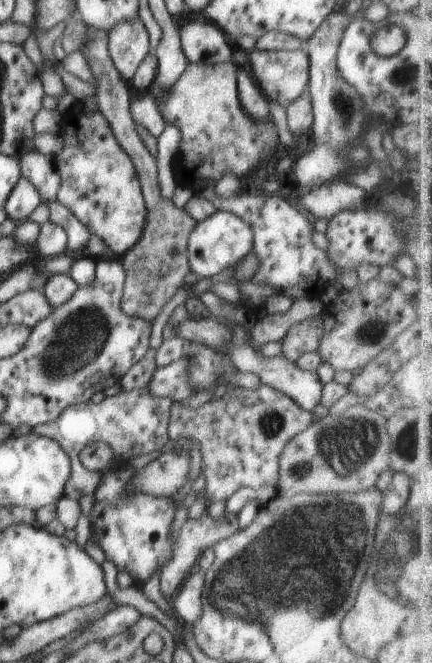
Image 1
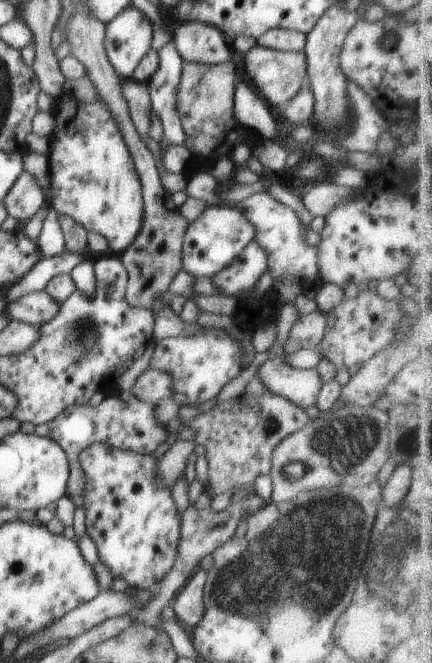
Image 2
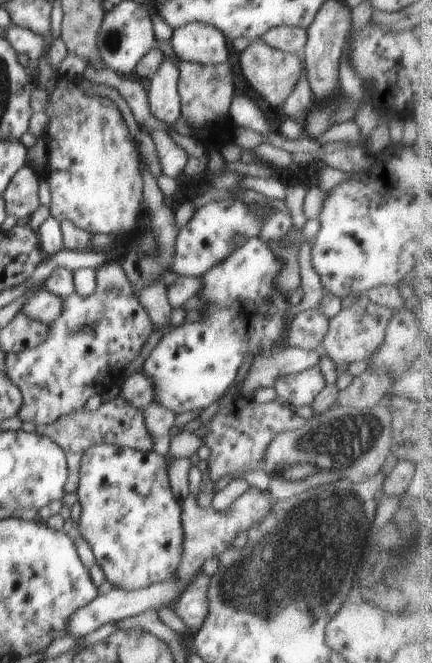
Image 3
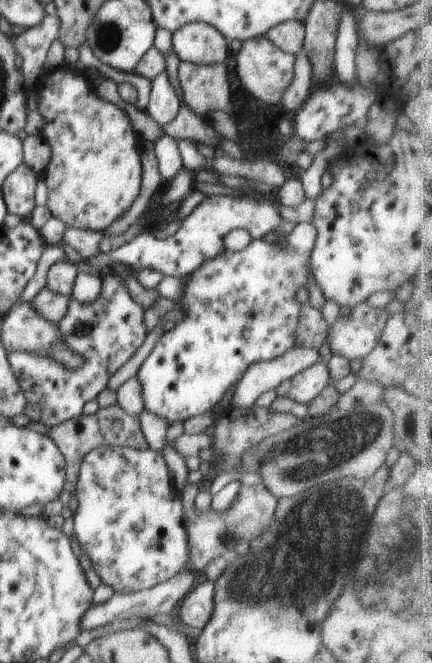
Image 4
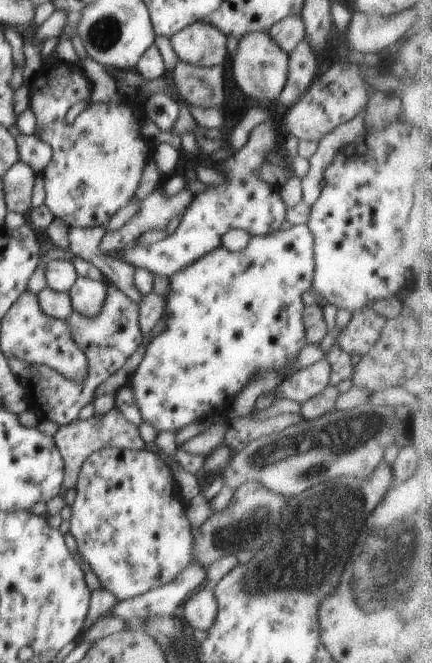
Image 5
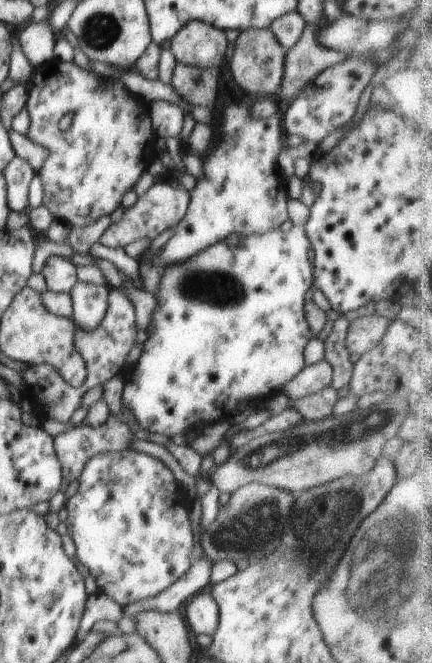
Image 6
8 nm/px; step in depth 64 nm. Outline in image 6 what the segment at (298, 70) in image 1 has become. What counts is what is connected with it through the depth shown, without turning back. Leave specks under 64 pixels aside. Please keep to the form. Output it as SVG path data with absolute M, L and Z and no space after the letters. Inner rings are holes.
M270 29L242 31L234 43L232 56L232 76L252 96L273 98L277 96L284 77L286 50L278 43Z

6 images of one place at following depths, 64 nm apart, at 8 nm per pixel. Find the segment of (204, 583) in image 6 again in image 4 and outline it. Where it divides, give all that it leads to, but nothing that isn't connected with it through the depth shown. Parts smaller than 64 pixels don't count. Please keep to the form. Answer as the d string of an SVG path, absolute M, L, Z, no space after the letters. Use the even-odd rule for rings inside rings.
M188 565L182 569L178 574L175 574L170 580L157 584L148 590L136 592L136 594L116 594L110 596L110 600L102 602L102 604L93 604L88 608L88 612L82 616L80 620L80 631L94 630L100 626L106 626L112 620L125 618L152 618L158 614L166 614L171 616L170 612L182 599L195 587L195 583L203 579L203 574L196 574L190 570Z

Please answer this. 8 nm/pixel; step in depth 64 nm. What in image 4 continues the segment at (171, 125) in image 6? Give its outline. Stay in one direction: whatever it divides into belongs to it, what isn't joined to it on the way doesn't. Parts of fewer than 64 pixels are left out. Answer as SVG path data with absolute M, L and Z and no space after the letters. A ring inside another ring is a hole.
M166 71L158 74L151 80L151 92L145 111L152 116L158 124L170 124L178 116L180 110L180 98L176 90L170 84L170 78Z

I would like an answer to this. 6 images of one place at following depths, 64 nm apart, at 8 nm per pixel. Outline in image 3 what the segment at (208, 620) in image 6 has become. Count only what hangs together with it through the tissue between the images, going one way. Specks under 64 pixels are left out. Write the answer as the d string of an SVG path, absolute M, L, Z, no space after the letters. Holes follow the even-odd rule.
M201 572L184 587L180 598L175 602L175 614L193 632L207 619L208 588L210 588L209 576Z

